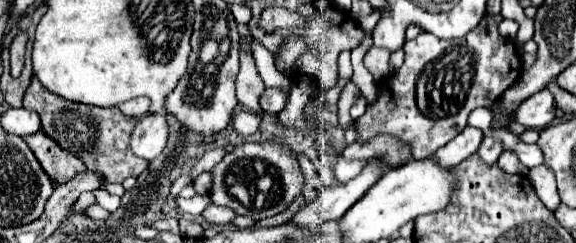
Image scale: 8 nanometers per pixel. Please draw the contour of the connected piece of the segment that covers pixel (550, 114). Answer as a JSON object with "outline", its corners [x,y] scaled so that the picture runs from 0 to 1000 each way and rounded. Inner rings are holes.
{"outline":[[[948,366],[920,391],[920,407],[910,407],[896,440],[896,506],[903,506],[906,523],[944,531],[962,490],[965,490],[962,391],[955,391],[955,374],[948,374]]]}

